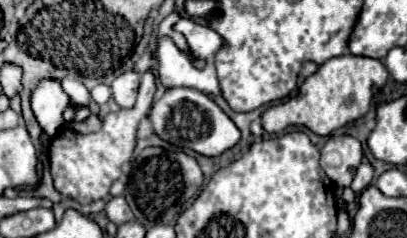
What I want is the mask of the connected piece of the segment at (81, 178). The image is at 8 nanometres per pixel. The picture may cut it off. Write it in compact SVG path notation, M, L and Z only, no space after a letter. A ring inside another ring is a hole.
M149 69L141 75L139 97L133 109L121 109L121 115L109 113L103 119L103 127L97 133L79 135L73 129L63 129L49 145L49 171L55 183L55 189L63 197L71 197L79 203L93 203L97 199L105 199L109 195L109 187L123 173L123 165L131 159L135 149L135 131L143 117L147 117L149 107L153 103L153 95L157 91L157 77Z

